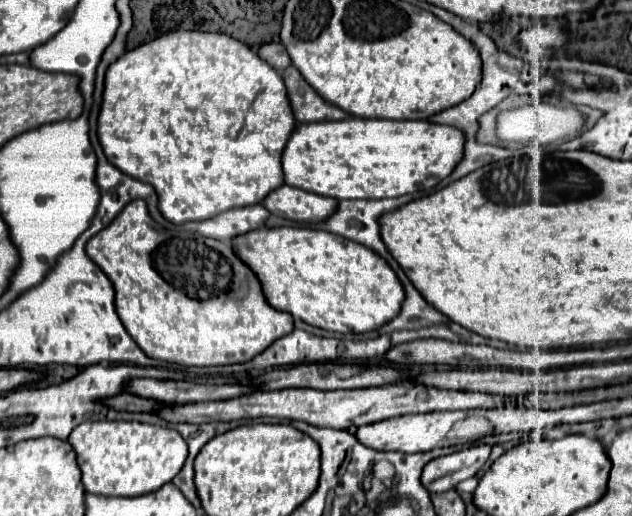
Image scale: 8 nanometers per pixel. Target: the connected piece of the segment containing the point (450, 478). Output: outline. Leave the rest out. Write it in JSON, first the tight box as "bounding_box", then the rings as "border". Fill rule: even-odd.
{"bounding_box":[422,446,492,492],"border":[[[472,446],[442,458],[436,458],[424,466],[422,484],[430,492],[448,492],[456,488],[462,480],[476,476],[488,462],[492,446]]]}

